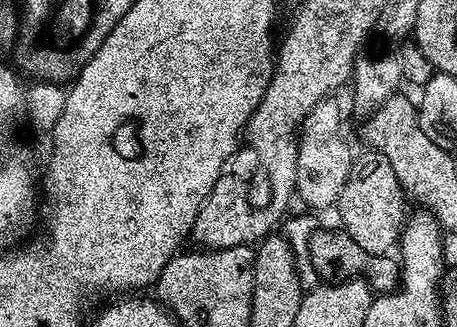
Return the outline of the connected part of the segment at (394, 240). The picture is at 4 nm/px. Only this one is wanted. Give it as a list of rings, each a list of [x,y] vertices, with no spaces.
[[[368,149],[365,152],[365,155],[355,156],[346,185],[342,185],[338,200],[339,226],[350,233],[368,255],[386,255],[399,244],[400,232],[406,226],[406,196],[390,161],[377,151]]]

